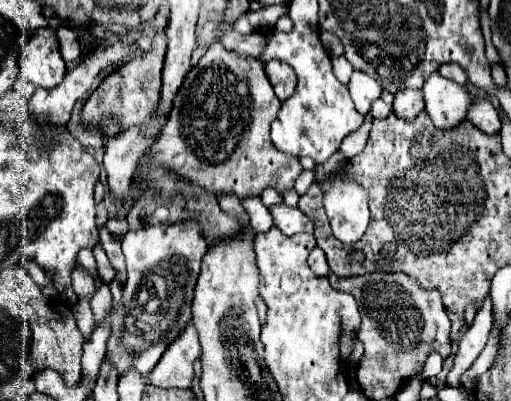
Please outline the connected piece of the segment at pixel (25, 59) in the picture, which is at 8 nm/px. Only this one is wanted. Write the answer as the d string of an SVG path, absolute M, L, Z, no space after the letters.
M40 29L28 39L20 57L20 71L34 87L42 89L52 89L64 79L66 63L58 51L54 29Z

